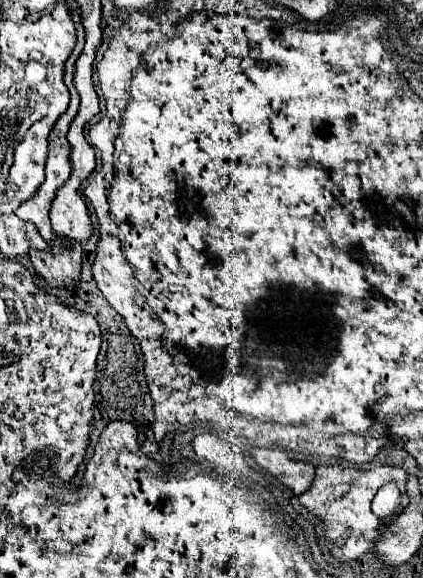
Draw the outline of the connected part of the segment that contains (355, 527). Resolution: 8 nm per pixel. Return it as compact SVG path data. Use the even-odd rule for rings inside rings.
M318 466L316 480L312 488L300 496L300 504L324 520L326 548L338 560L354 560L374 546L374 540L384 530L384 522L380 522L372 514L370 502L378 492L378 488L384 486L388 480L394 480L400 492L406 494L406 472L398 466L378 466L374 470L358 470L346 466Z

